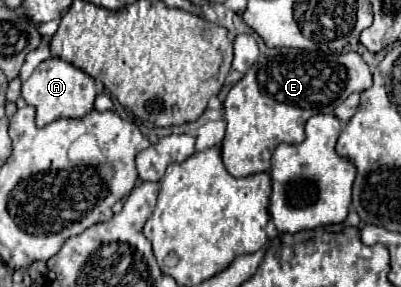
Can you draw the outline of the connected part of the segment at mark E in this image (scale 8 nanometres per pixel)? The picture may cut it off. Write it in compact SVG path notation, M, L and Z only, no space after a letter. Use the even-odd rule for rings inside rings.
M282 49L264 63L252 65L224 99L226 137L220 145L224 167L234 177L270 171L270 159L280 143L298 145L304 139L304 123L320 113L332 113L350 93L366 91L372 73L366 61L350 51L324 55L316 51Z

